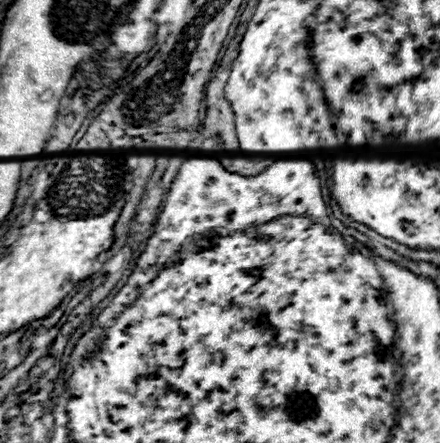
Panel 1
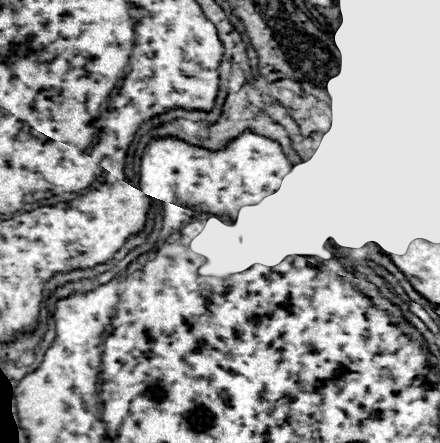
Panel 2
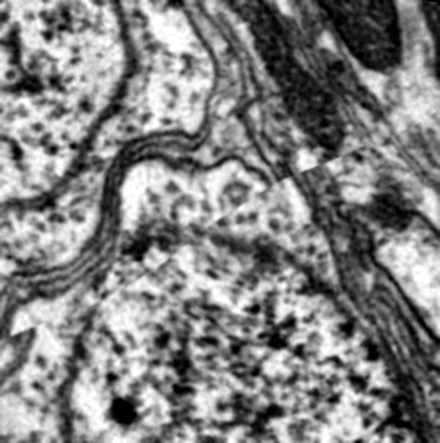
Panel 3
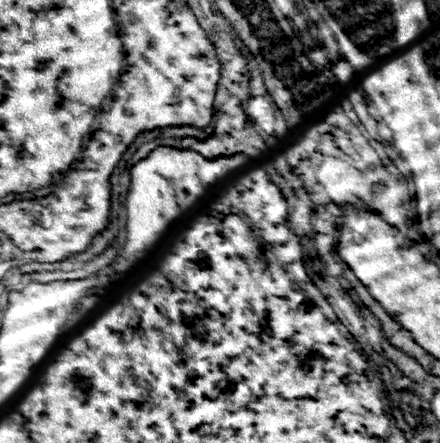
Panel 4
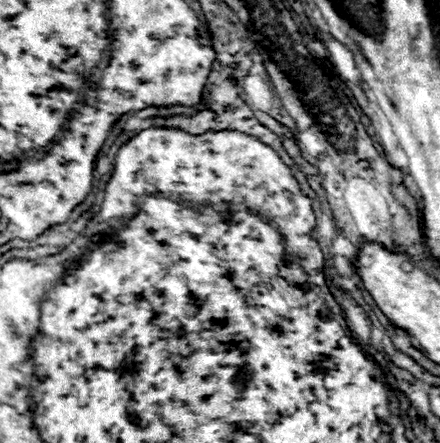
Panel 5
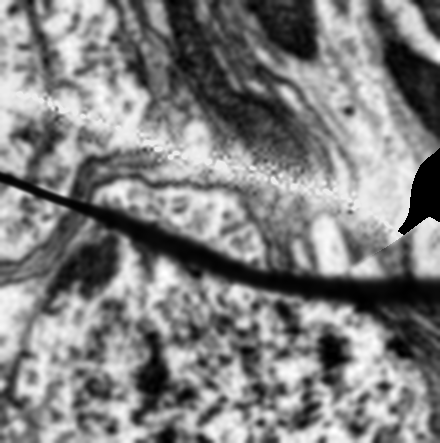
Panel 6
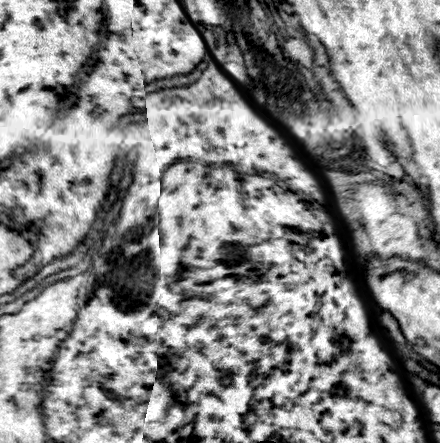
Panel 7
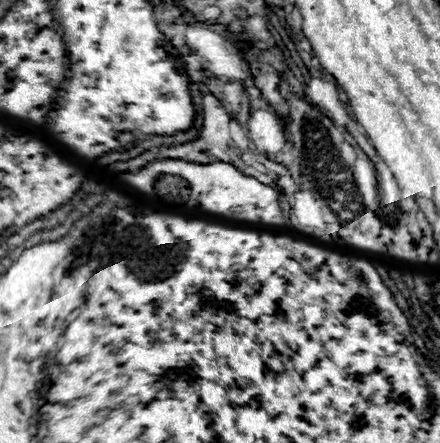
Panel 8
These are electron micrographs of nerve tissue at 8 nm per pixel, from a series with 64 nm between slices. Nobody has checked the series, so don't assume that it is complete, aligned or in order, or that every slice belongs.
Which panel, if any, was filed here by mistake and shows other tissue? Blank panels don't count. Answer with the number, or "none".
none

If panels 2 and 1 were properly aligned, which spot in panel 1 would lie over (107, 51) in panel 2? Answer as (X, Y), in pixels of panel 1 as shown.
(348, 66)

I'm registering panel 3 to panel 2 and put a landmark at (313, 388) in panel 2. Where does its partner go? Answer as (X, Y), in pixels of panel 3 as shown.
(288, 413)

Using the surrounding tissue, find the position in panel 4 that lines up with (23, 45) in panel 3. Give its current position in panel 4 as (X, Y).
(8, 30)

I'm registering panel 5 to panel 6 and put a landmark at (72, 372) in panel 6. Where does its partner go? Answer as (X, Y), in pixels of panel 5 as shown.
(87, 341)

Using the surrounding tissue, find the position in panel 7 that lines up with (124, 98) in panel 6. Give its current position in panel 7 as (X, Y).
(180, 37)

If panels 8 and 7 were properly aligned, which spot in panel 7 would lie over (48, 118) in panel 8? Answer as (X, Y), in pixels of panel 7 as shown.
(74, 74)

